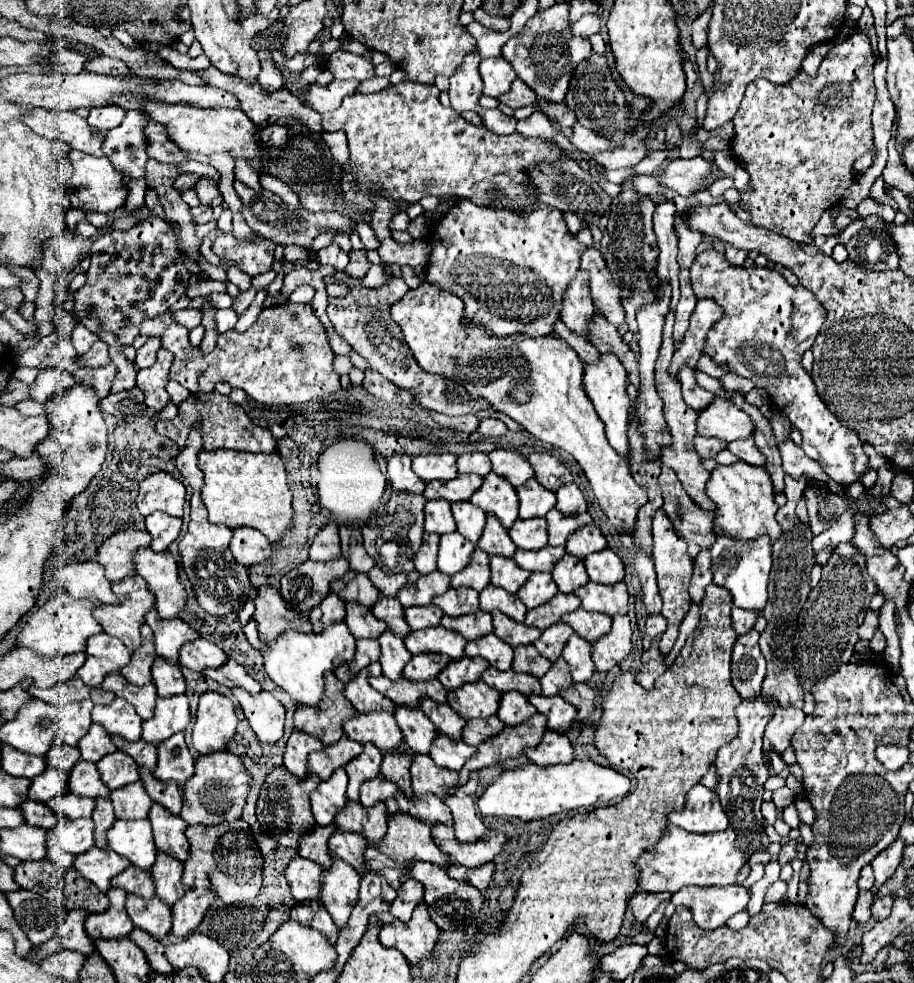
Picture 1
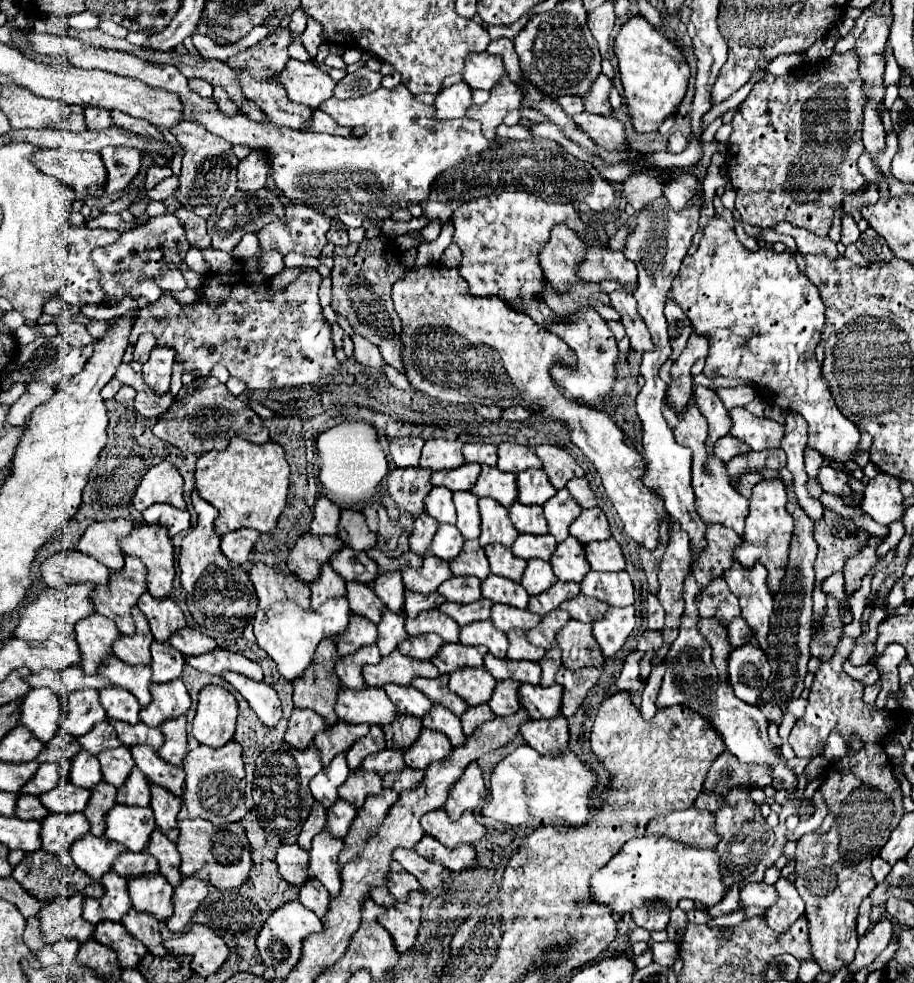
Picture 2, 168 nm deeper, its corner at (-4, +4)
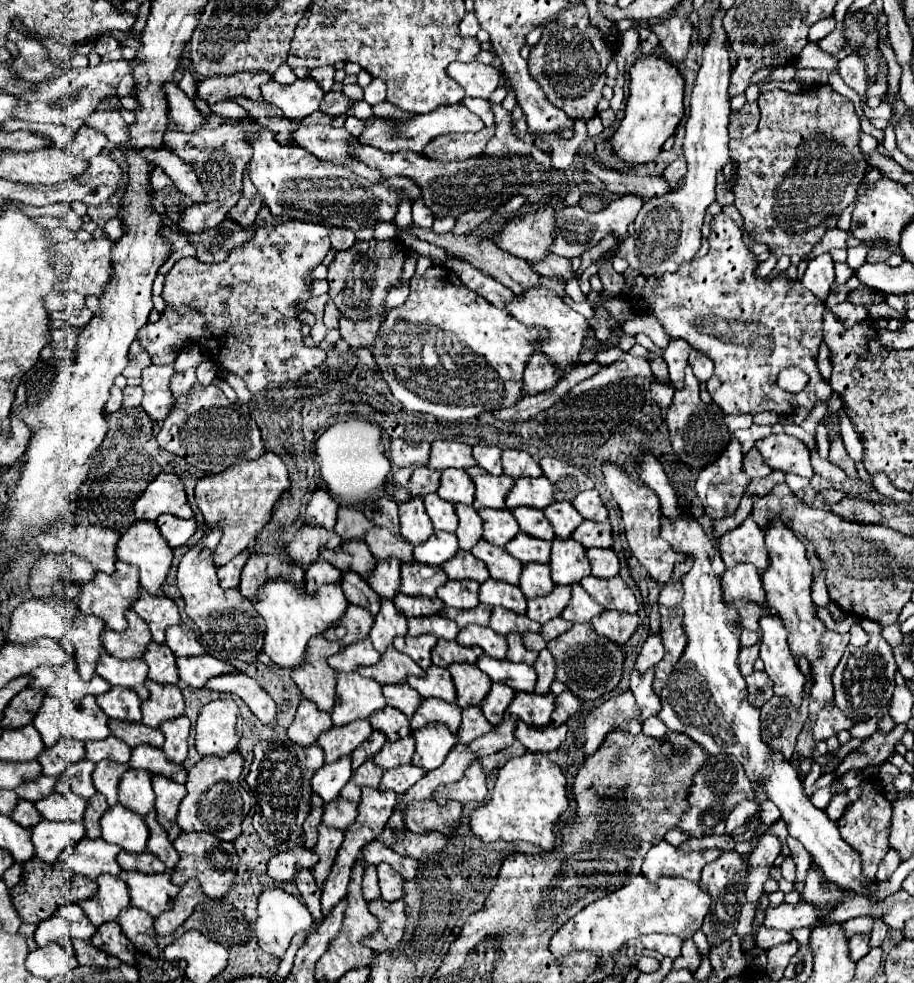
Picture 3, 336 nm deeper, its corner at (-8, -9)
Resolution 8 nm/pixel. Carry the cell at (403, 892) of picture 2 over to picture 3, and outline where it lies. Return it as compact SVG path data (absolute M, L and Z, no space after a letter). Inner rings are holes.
M379 863L377 875L379 875L379 889L383 899L393 901L403 897L403 877L399 873L395 873L387 863Z

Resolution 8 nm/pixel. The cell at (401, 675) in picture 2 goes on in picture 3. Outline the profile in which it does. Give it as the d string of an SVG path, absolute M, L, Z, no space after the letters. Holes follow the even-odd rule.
M389 645L389 651L381 655L379 663L375 663L373 667L357 667L357 673L375 679L381 685L387 685L387 683L401 683L411 673L423 675L423 669L405 653L399 653L393 645Z

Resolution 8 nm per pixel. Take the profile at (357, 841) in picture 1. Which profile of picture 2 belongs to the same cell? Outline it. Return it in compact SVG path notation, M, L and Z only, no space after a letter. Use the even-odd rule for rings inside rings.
M337 800L329 810L327 810L327 828L329 834L337 836L337 838L345 838L349 828L351 828L351 822L355 818L357 810L355 806L351 806L349 802L343 802L343 800Z

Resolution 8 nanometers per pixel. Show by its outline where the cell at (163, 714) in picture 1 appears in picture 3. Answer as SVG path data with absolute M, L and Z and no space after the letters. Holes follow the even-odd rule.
M145 681L149 689L149 699L141 705L143 723L147 727L159 727L165 719L175 719L185 713L185 701L177 685L161 685L153 681Z

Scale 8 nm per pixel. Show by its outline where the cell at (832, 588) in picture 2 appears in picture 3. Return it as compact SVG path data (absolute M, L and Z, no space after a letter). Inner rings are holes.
M853 625L849 633L851 633L851 641L849 643L855 645L855 647L861 647L861 645L865 645L869 641L869 635L863 631L861 625Z

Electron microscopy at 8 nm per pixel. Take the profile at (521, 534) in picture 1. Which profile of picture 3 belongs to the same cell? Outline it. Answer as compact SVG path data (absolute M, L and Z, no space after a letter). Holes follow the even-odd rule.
M515 507L511 513L515 515L521 531L535 535L539 539L545 539L545 541L553 541L553 537L555 537L553 527L545 519L543 511L537 511L535 507Z

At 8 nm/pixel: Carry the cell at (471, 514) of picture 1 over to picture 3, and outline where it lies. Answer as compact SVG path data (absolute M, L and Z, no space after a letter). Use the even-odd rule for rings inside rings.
M455 505L455 511L459 517L459 527L455 531L459 539L459 547L469 551L481 539L481 517L469 505Z

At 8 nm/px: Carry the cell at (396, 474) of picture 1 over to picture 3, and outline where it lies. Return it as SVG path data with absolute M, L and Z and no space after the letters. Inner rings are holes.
M393 439L391 441L391 461L397 467L413 465L413 463L429 463L429 443L415 443L415 441L405 441L405 439Z

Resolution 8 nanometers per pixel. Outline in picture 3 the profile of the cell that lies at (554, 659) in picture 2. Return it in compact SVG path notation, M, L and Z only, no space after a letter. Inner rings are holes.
M543 649L539 651L539 659L535 661L535 671L537 671L537 683L535 683L535 693L537 695L545 695L549 693L549 687L551 683L555 681L555 661L553 661L553 655Z

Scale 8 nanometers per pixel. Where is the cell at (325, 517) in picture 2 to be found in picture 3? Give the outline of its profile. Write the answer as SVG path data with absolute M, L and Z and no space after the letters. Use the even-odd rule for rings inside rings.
M317 489L311 497L311 501L307 503L307 511L305 511L305 523L307 525L319 525L325 529L333 529L335 527L335 519L337 519L337 501L329 497L327 491Z

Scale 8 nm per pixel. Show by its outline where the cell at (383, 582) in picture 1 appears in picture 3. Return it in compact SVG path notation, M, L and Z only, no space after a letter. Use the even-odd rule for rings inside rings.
M373 527L365 533L365 543L369 545L375 559L399 557L401 561L413 561L413 547L403 535L395 535L385 527Z

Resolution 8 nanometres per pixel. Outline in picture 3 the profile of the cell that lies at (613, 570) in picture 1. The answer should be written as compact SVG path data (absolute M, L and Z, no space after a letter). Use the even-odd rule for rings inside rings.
M589 549L587 559L591 563L591 575L599 579L609 579L619 573L619 559L613 549Z

